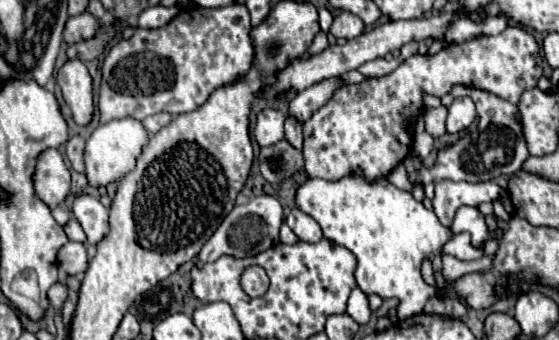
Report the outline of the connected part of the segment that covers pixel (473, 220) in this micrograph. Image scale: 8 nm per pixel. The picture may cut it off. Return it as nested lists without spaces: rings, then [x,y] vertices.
[[[460,206],[456,210],[454,222],[450,226],[450,230],[454,234],[460,232],[470,232],[472,234],[472,244],[480,244],[480,248],[484,248],[484,244],[492,238],[500,240],[502,238],[502,230],[488,230],[486,222],[484,222],[484,214],[478,208],[472,206]]]

